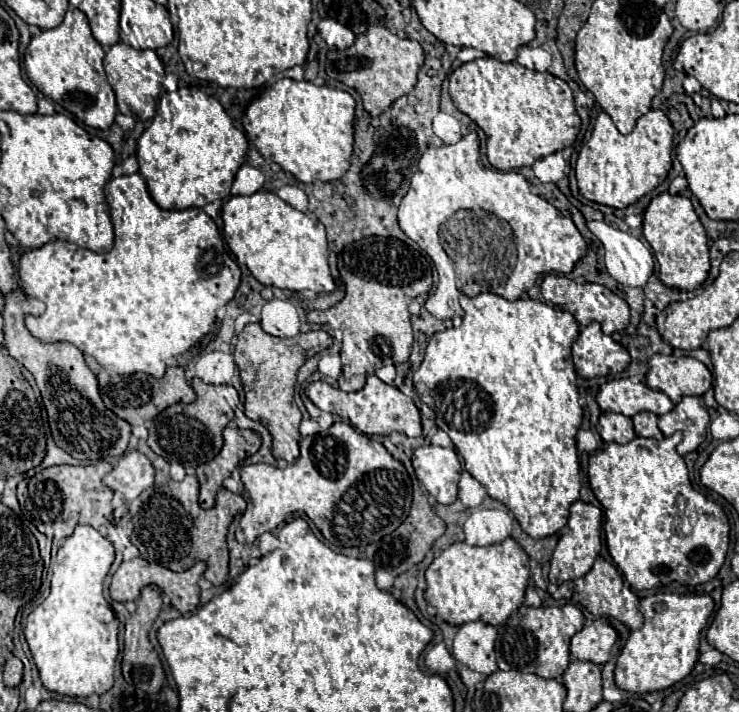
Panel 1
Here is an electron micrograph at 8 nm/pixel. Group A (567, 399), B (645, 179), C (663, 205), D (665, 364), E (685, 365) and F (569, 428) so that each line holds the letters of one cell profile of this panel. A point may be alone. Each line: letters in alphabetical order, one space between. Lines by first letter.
A F
B
C
D E

